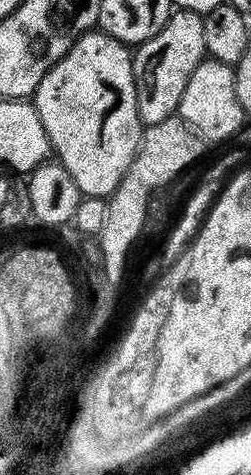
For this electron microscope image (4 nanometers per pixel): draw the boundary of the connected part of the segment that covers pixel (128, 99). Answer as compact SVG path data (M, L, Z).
M101 29L87 31L74 42L72 49L68 49L68 53L61 61L51 71L46 72L34 91L32 102L44 125L46 135L50 138L57 162L61 163L64 169L68 169L68 173L72 173L72 181L76 181L83 196L109 197L132 165L144 130L140 113L136 109L134 60L131 48L119 39L113 39Z

